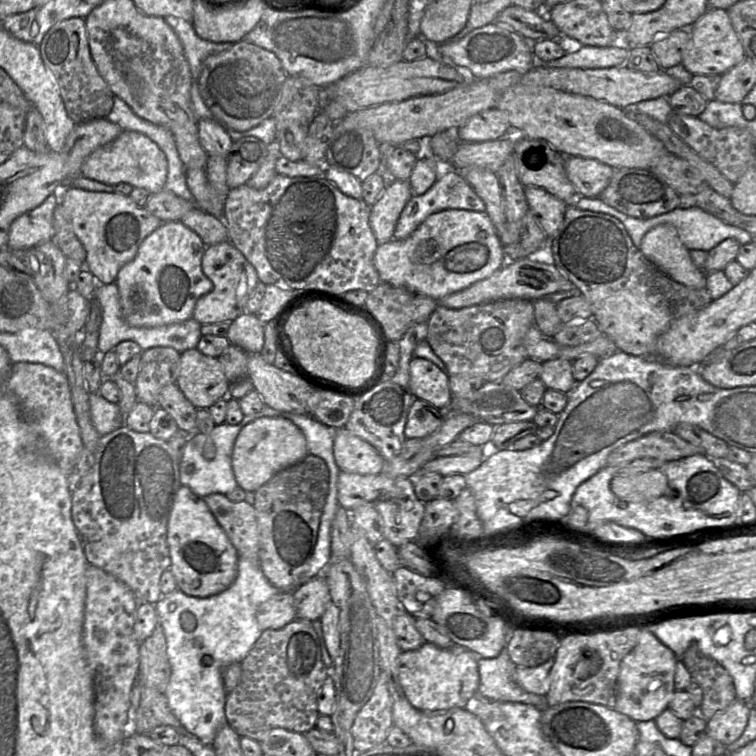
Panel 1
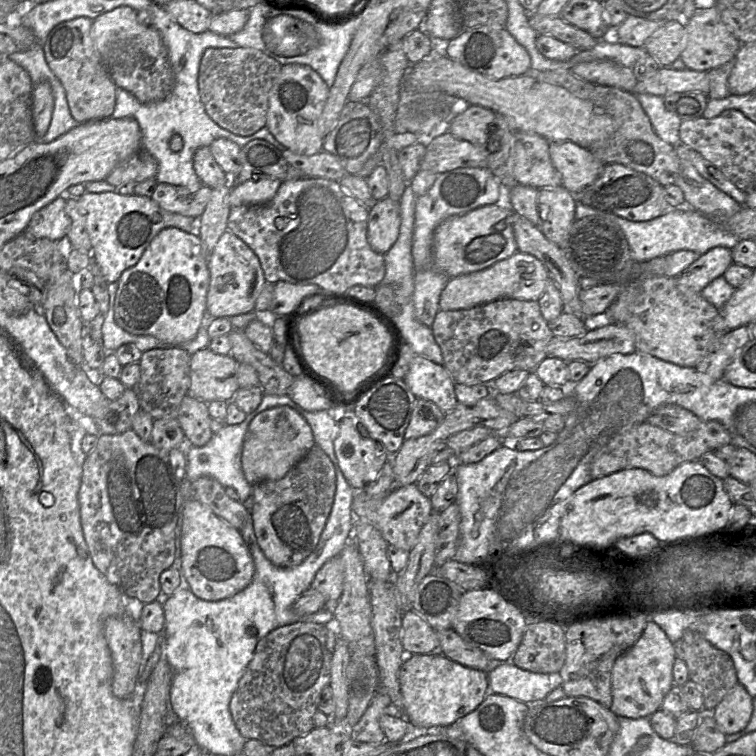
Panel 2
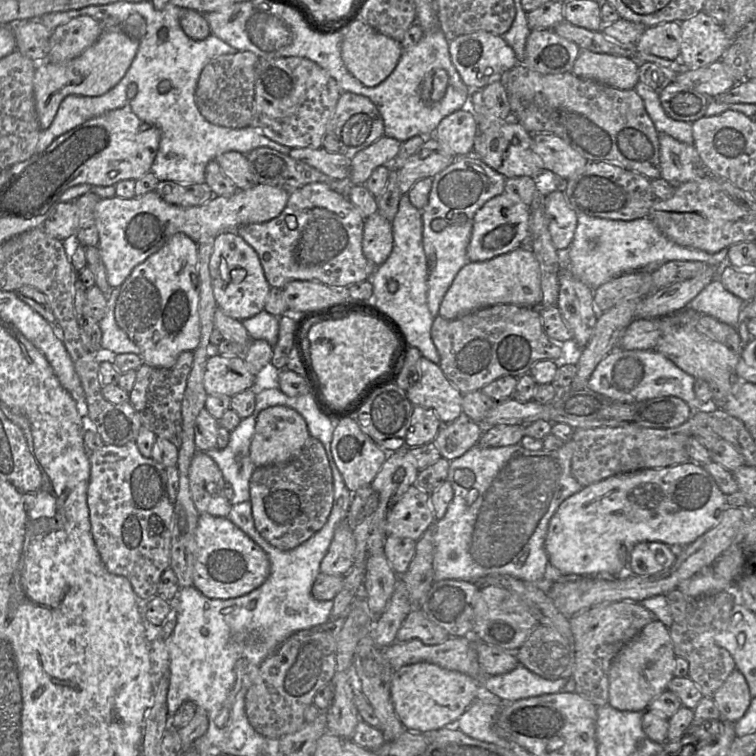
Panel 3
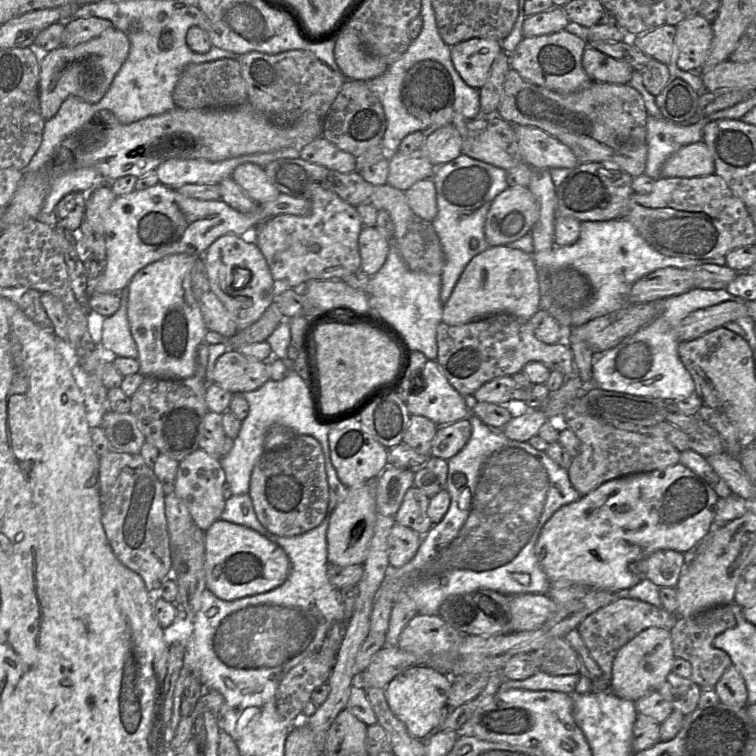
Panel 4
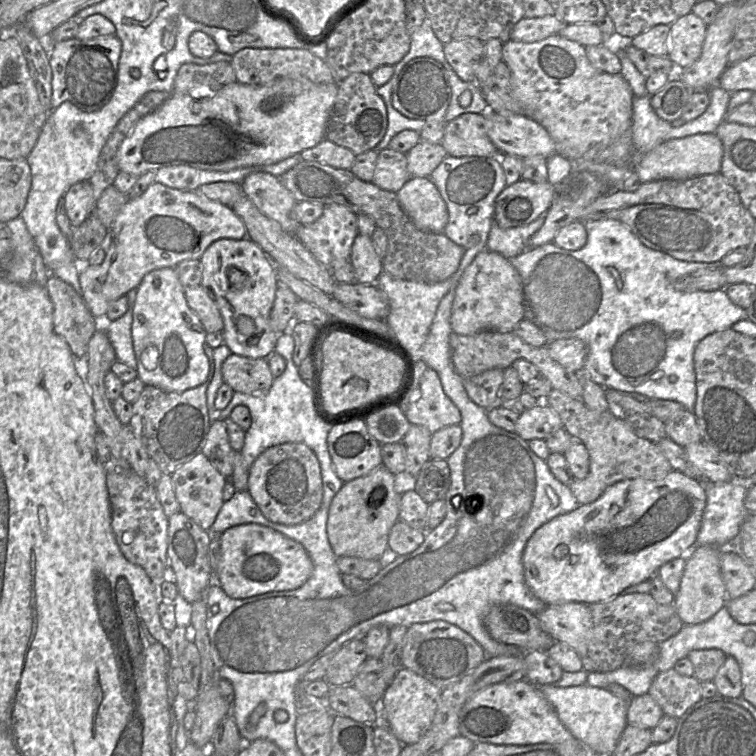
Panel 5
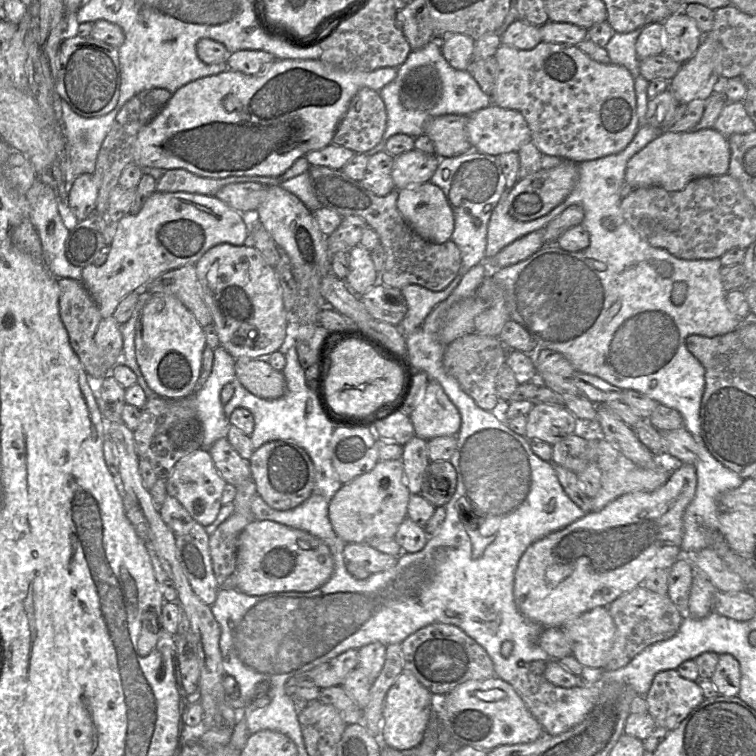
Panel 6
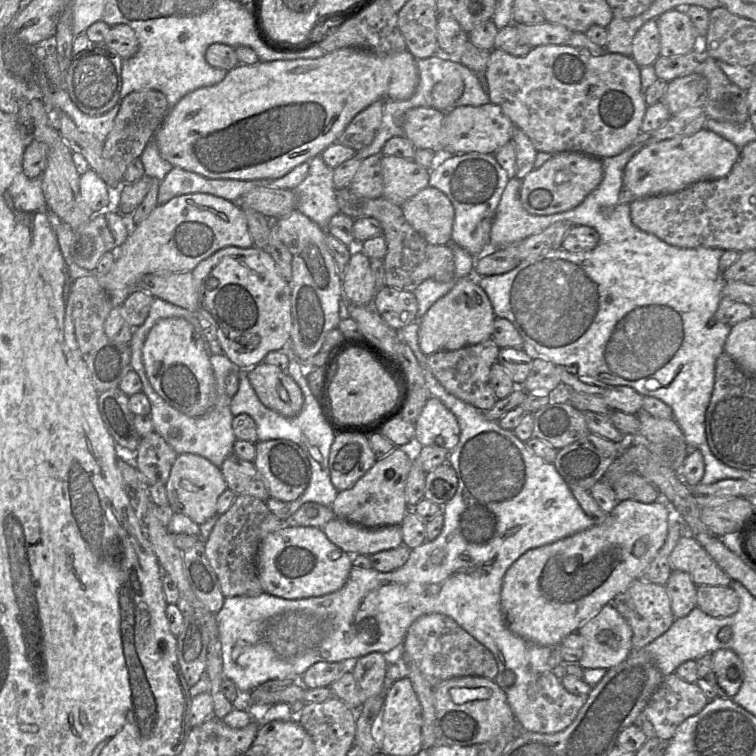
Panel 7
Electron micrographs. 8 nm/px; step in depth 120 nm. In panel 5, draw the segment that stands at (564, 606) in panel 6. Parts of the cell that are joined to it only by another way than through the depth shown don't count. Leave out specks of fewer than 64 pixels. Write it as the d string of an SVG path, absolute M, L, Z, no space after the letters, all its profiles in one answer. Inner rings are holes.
M671 470L664 478L657 480L633 478L616 482L609 486L595 501L579 505L571 512L558 515L535 530L528 539L522 555L526 584L532 593L547 605L565 602L593 604L612 599L629 586L650 580L657 573L658 569L668 561L678 557L682 557L687 561L690 558L690 550L696 546L696 539L702 523L705 506L705 485L677 470Z

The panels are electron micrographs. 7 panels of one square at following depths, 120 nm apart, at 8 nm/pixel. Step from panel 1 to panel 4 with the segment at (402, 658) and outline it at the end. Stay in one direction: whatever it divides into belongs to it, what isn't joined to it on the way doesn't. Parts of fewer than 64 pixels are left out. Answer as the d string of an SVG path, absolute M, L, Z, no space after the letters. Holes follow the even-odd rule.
M419 665L410 667L395 676L385 687L391 712L405 725L415 738L425 740L439 726L444 716L452 678L437 669Z

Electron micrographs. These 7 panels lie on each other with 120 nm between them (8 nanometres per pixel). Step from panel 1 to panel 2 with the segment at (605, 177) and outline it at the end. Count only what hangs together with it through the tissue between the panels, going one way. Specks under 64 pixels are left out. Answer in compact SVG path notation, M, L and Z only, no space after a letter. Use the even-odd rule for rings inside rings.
M570 141L550 142L549 154L562 186L573 195L593 183L604 167L588 149Z

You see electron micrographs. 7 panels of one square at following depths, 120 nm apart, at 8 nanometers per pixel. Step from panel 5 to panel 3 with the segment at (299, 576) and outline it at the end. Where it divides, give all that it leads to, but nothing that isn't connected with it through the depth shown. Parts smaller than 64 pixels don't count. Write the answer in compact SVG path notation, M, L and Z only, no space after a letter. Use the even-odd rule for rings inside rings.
M199 515L195 532L193 587L210 599L232 599L259 588L270 575L266 552L227 517Z

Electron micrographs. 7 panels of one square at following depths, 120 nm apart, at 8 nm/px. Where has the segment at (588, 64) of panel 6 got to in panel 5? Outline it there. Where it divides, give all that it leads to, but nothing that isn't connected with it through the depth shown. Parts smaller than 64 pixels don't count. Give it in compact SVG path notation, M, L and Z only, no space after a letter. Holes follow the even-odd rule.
M559 34L551 35L550 37L532 43L524 43L514 40L509 40L503 44L502 61L506 63L511 72L511 88L514 98L520 103L523 108L524 116L529 117L540 124L550 135L556 146L556 153L562 155L568 160L575 162L579 161L583 154L590 150L595 145L609 145L617 139L626 129L631 128L633 98L634 95L627 81L621 74L608 74L593 67L589 62L585 48L575 41L568 40Z

